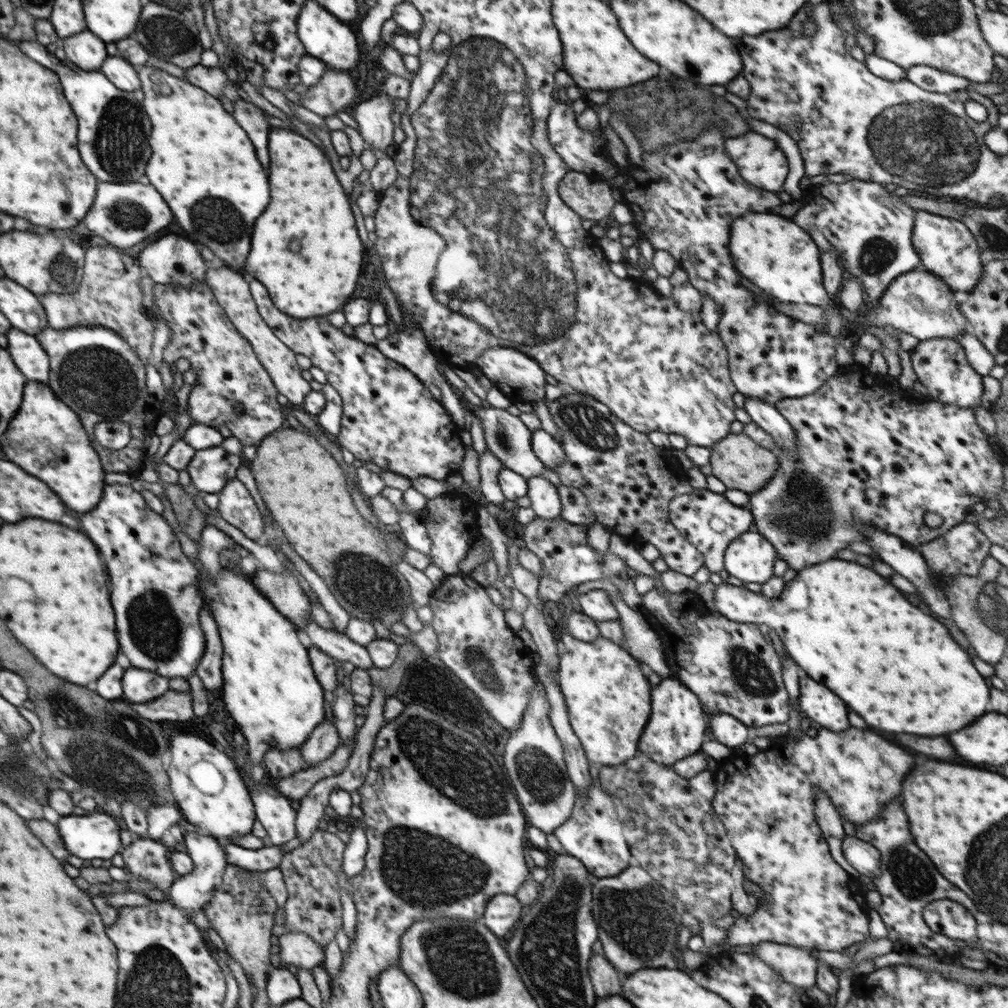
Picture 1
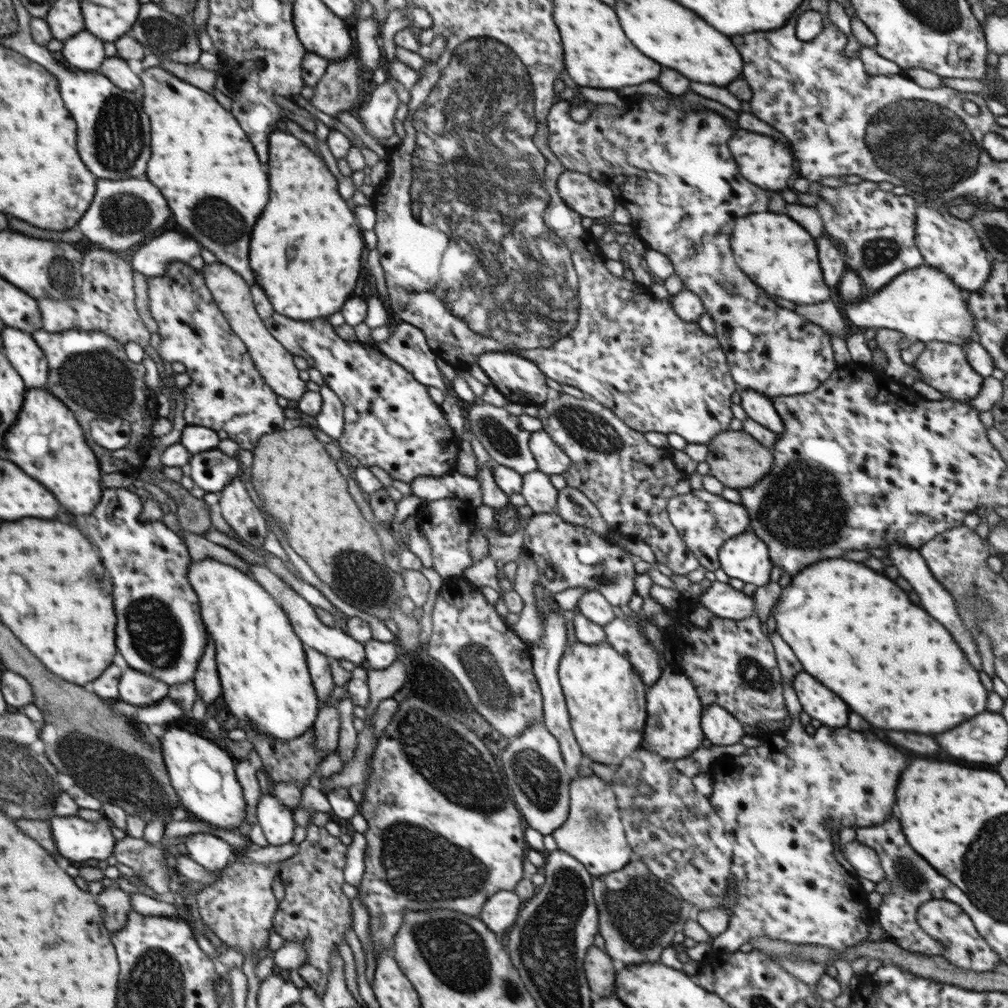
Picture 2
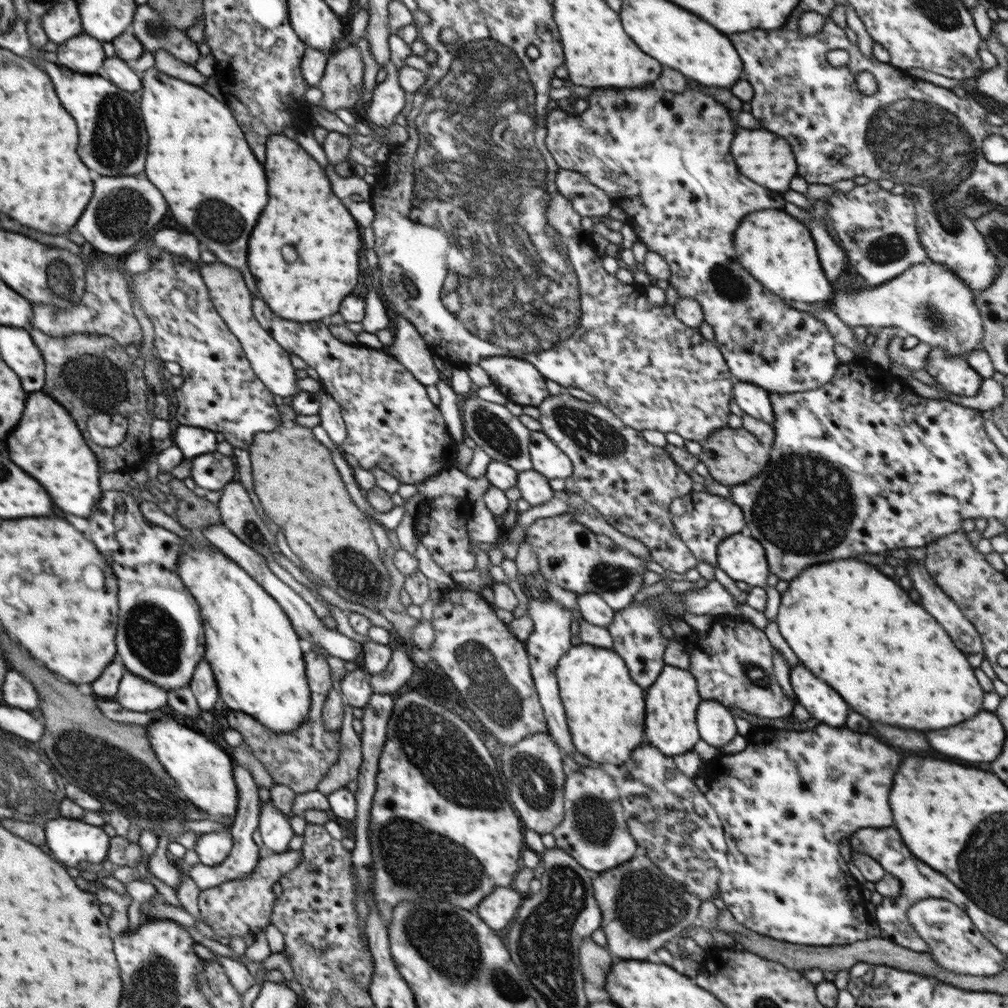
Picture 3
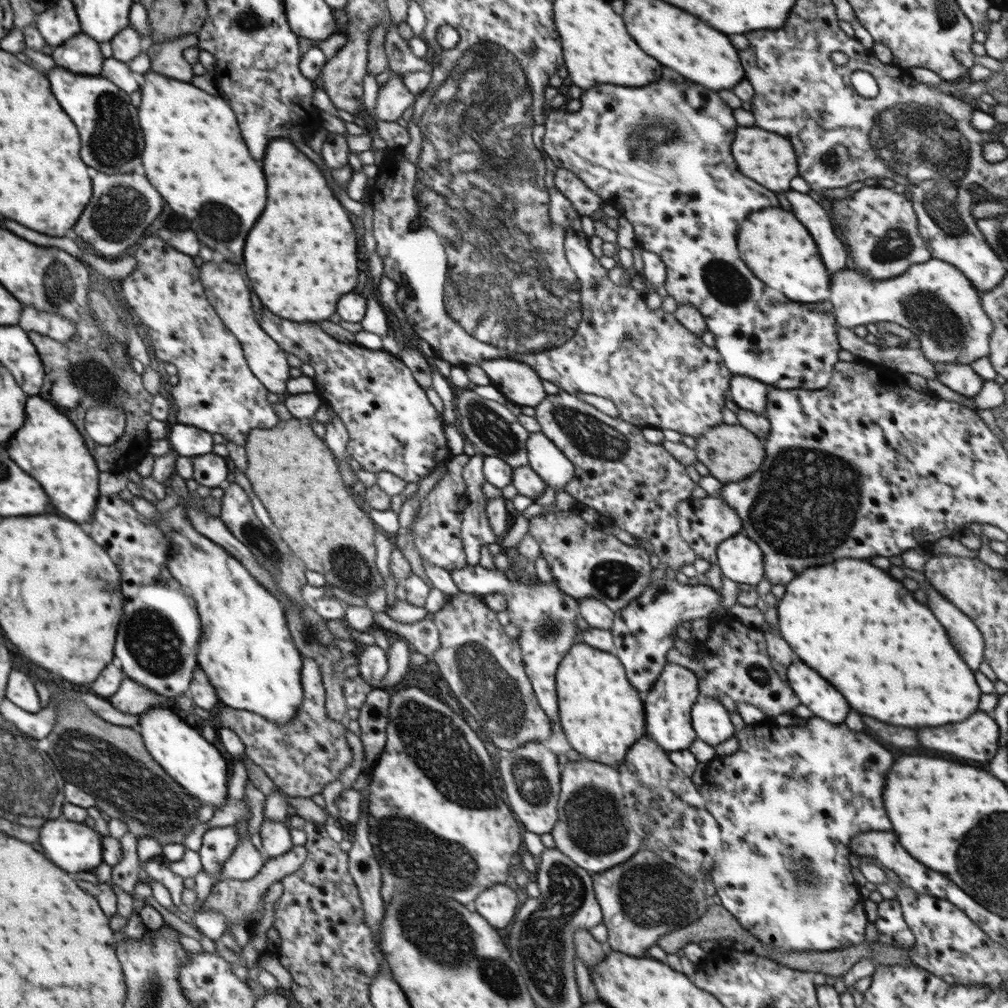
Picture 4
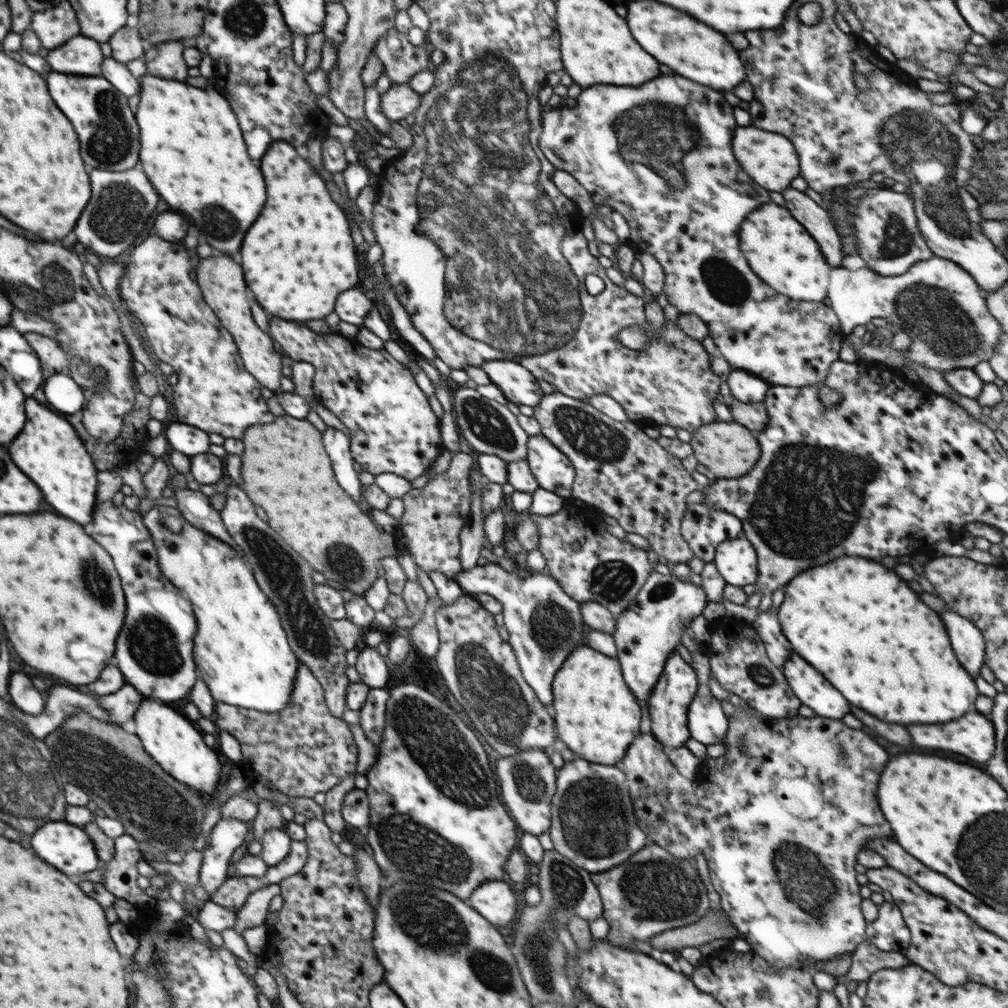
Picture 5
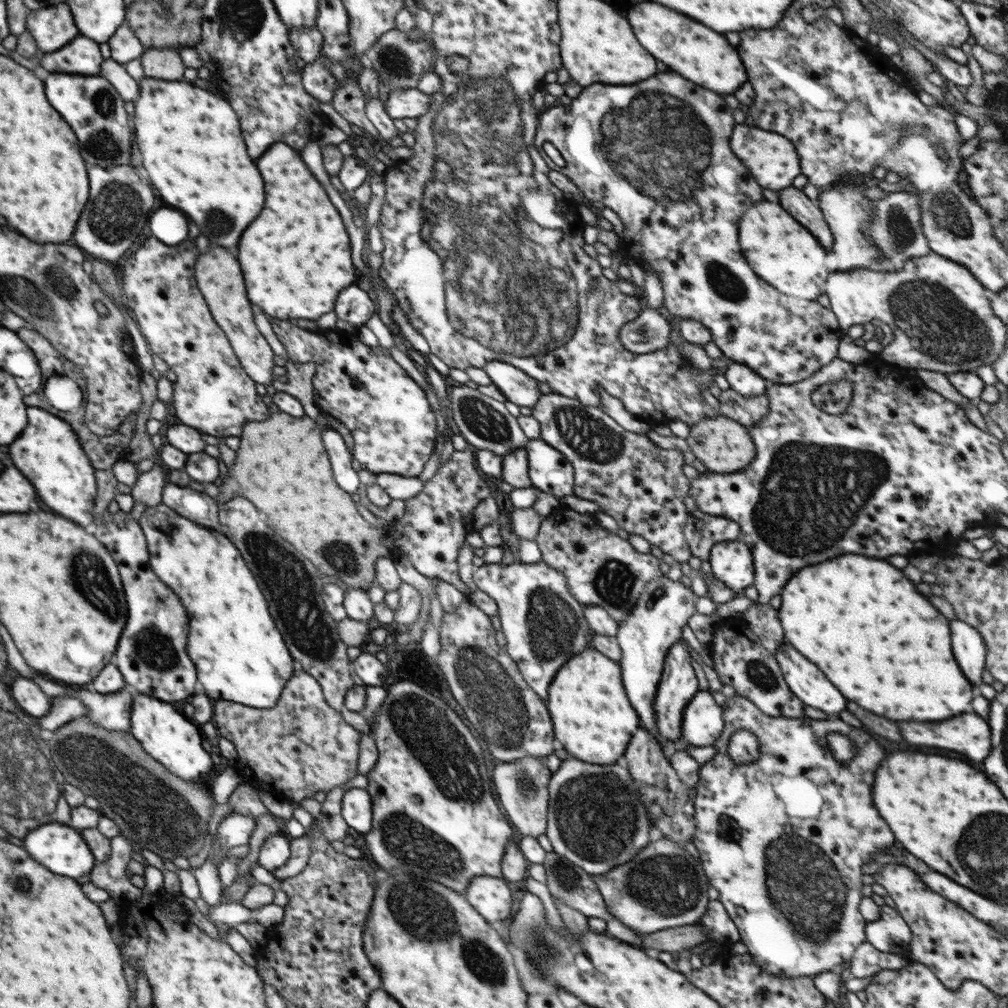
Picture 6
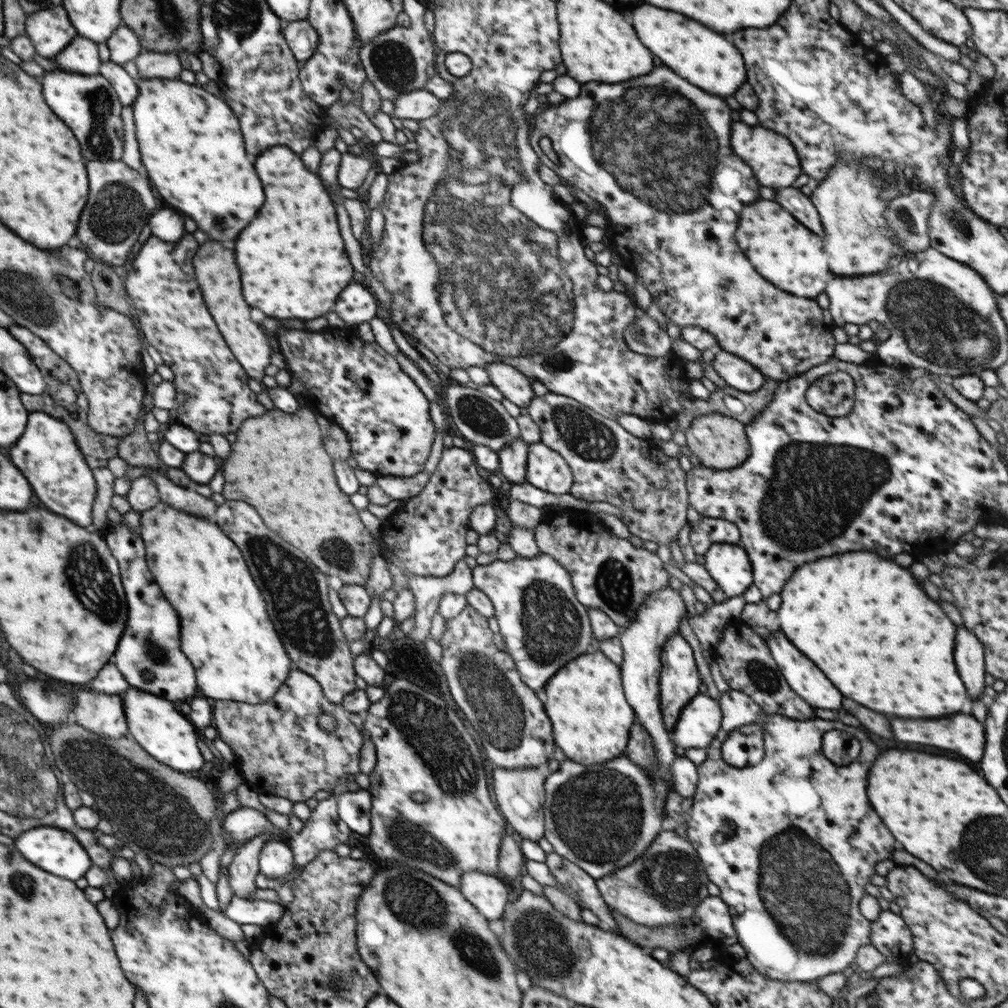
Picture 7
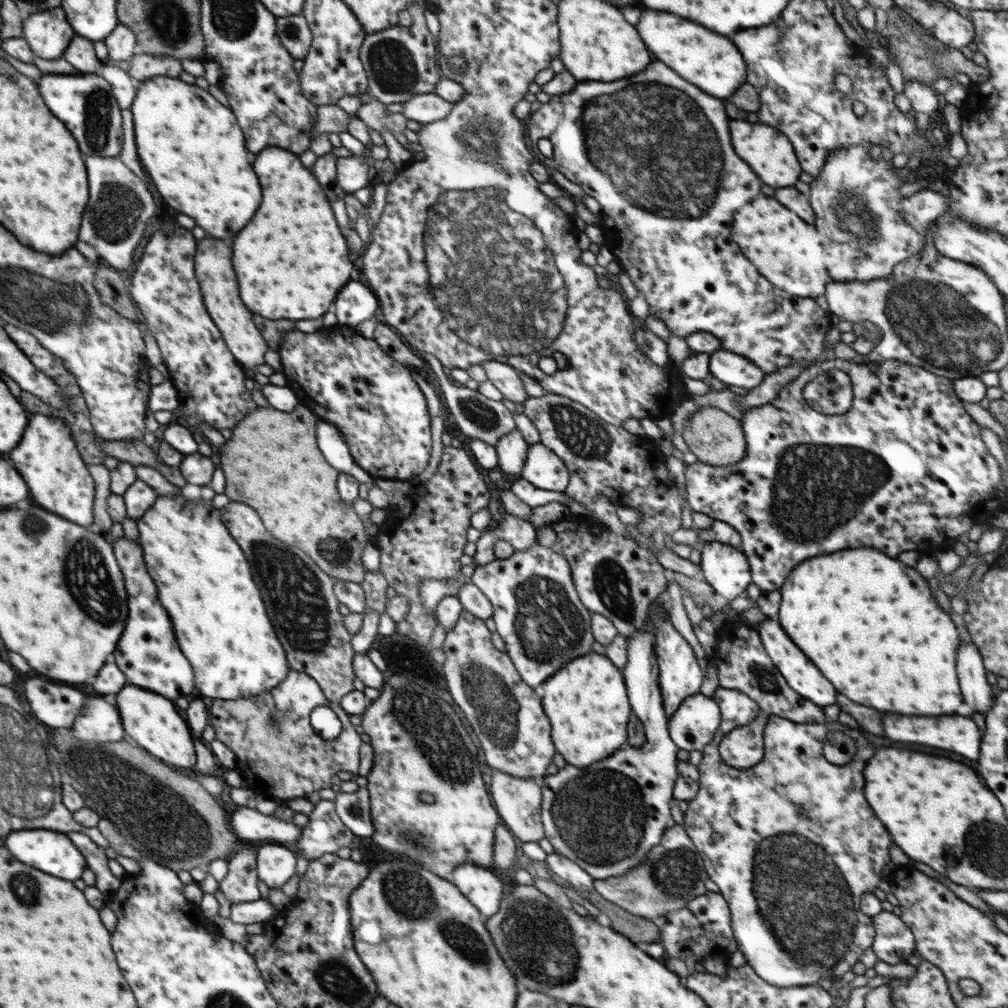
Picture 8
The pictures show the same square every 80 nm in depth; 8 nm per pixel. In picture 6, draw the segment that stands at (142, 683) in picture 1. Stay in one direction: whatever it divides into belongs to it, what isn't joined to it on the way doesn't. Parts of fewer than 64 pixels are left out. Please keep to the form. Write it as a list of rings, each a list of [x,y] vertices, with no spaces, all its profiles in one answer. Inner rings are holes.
[[[70,690],[68,694],[74,694],[87,708],[85,716],[93,723],[108,729],[109,731],[128,731],[130,726],[130,710],[133,705],[133,696],[128,690],[110,694],[98,692],[86,692],[86,690]]]

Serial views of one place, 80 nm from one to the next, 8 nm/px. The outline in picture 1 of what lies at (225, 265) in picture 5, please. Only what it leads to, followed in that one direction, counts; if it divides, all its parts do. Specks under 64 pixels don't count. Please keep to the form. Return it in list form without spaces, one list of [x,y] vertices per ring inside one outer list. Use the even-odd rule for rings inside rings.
[[[214,263],[208,266],[205,274],[205,282],[212,289],[216,300],[222,305],[232,324],[249,340],[258,360],[271,376],[277,392],[288,398],[292,404],[302,404],[306,395],[311,391],[310,382],[302,376],[302,369],[296,363],[296,353],[290,350],[266,324],[261,317],[256,303],[250,296],[248,282],[234,270]]]

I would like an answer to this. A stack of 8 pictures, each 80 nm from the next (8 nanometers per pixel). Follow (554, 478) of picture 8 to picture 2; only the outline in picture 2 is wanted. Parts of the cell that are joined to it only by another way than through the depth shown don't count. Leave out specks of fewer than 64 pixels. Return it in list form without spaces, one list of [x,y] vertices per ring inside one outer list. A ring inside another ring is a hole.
[[[545,430],[531,433],[529,447],[538,465],[537,470],[546,476],[562,475],[570,468],[570,457],[566,456]]]

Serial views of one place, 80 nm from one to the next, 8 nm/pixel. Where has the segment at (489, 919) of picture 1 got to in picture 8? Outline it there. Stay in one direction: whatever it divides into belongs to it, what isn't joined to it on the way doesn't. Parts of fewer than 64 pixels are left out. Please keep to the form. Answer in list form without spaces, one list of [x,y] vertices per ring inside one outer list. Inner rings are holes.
[[[461,864],[454,869],[452,882],[484,916],[494,916],[498,912],[504,890],[502,882],[494,875],[492,868]]]

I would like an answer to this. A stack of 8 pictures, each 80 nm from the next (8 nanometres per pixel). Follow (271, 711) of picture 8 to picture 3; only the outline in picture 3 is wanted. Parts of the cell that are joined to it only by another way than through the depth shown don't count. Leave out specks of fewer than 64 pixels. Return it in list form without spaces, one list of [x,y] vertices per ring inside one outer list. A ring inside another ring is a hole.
[[[306,651],[306,678],[311,688],[311,707],[308,718],[292,732],[272,732],[253,716],[228,710],[227,721],[230,728],[238,730],[252,754],[265,766],[276,785],[289,786],[296,794],[316,790],[317,784],[328,774],[330,767],[340,758],[340,737],[338,732],[327,730],[322,724],[322,709],[327,694],[332,688],[330,667],[326,657],[319,652]]]

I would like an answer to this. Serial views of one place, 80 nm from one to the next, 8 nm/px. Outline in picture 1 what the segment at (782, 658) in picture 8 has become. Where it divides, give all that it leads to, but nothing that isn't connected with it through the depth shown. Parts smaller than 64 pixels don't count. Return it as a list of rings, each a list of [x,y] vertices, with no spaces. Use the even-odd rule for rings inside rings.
[[[801,673],[799,693],[800,708],[808,718],[816,720],[820,726],[832,732],[842,732],[850,728],[846,704],[826,686]]]

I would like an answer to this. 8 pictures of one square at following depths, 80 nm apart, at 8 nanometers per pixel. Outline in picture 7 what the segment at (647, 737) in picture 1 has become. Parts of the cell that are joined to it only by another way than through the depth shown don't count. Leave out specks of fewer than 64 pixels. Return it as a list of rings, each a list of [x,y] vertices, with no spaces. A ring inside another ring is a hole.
[[[680,633],[673,634],[666,641],[662,649],[661,661],[662,670],[659,678],[660,710],[666,730],[672,734],[675,729],[675,724],[678,722],[679,716],[681,715],[681,710],[690,702],[693,696],[700,693],[698,687],[701,684],[701,680],[694,661],[692,648]]]

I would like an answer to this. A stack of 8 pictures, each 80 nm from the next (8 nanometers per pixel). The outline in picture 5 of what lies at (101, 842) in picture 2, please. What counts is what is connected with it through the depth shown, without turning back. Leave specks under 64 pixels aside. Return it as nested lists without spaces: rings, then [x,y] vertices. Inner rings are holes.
[[[66,820],[47,821],[41,828],[36,828],[31,835],[30,844],[42,860],[46,860],[48,864],[54,864],[54,868],[62,868],[62,872],[79,879],[85,872],[96,870],[101,864],[90,835],[83,827],[70,824]]]

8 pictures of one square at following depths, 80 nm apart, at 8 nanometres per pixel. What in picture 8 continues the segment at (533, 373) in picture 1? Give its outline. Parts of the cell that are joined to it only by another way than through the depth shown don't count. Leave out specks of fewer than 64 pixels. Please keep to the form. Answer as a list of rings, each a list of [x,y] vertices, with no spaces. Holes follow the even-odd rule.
[[[486,360],[482,364],[487,380],[503,394],[503,398],[523,404],[529,397],[526,388],[518,375],[518,371],[506,362],[499,360]]]

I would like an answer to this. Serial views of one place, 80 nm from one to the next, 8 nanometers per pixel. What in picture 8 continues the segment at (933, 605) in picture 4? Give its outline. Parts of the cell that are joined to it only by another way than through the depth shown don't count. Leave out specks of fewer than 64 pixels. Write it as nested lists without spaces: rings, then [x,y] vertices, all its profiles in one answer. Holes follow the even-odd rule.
[[[962,642],[958,648],[958,678],[960,688],[964,694],[964,702],[972,706],[975,711],[986,714],[993,705],[992,687],[986,681],[987,670],[985,669],[982,655],[978,647],[970,642]]]

